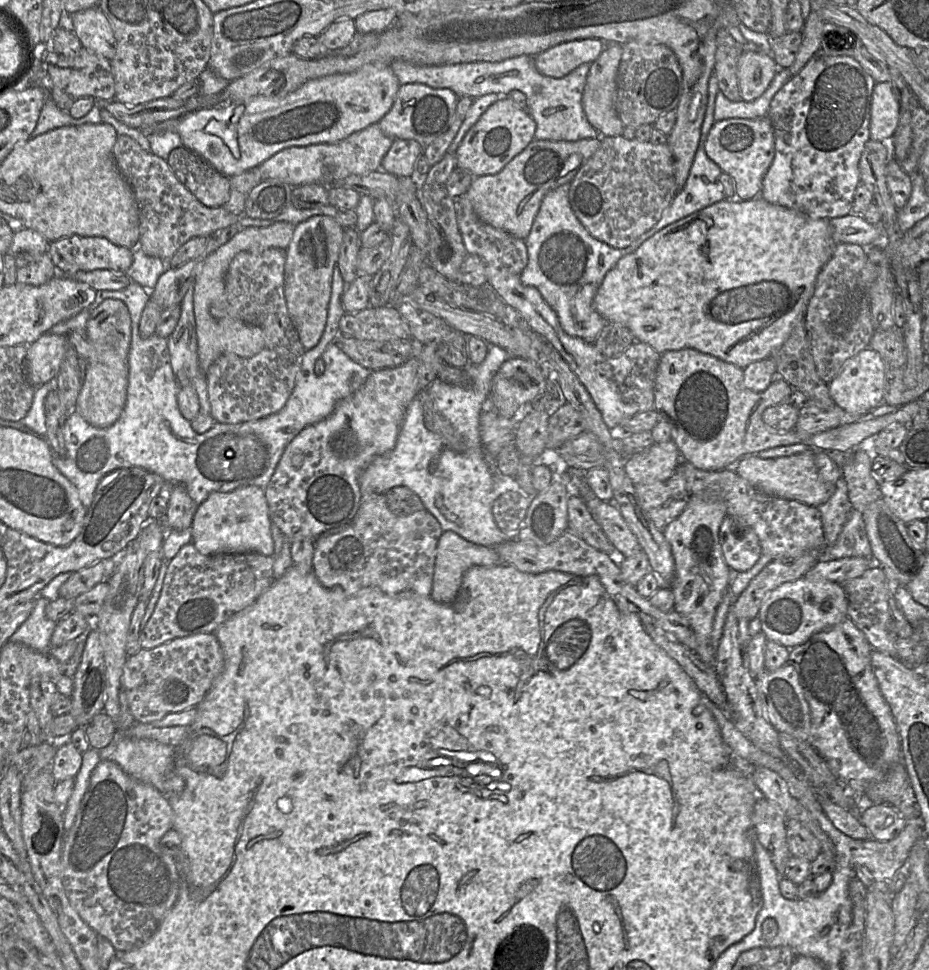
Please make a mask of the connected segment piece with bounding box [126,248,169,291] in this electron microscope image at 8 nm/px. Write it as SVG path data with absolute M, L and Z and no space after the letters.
M136 248L133 251L133 262L126 274L132 281L151 291L168 268L167 261L149 256L140 248Z

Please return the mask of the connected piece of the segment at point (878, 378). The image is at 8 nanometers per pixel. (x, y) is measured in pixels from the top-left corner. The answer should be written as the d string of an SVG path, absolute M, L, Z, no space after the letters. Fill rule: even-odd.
M867 347L850 358L835 378L828 383L833 402L848 413L865 415L881 405L885 389L885 365L880 354Z

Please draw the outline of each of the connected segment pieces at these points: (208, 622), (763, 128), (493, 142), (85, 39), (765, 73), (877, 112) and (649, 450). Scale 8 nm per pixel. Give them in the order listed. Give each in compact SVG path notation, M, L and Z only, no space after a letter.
M188 543L187 545L183 546L178 554L171 561L169 561L160 598L151 618L141 633L141 648L144 650L153 649L177 638L193 636L202 633L214 633L225 621L227 621L234 614L253 604L261 596L261 594L267 588L269 588L269 586L273 583L273 566L273 556L265 556L258 553L219 554L214 556L204 556L195 548L192 543Z
M767 116L715 121L705 142L705 151L723 173L734 179L736 199L752 200L760 197L763 179L775 157L775 139L771 121Z
M508 96L500 97L480 116L457 147L454 153L457 167L469 171L474 177L499 173L534 140L536 127L527 109L519 107Z
M99 6L69 15L68 25L89 51L108 60L115 56L117 42L114 32Z
M743 50L737 64L741 99L759 98L773 80L778 66L772 54Z
M888 82L875 84L872 93L870 139L888 142L894 135L900 118L900 105L892 85Z
M672 441L653 443L626 459L625 472L634 485L666 482L677 469L681 459L682 456Z

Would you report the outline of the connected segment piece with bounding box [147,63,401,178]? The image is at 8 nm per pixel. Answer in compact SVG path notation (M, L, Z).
M368 63L352 73L332 74L309 80L284 96L255 96L241 103L203 107L183 117L161 122L147 133L176 131L181 136L183 146L231 178L258 167L285 148L336 143L354 132L378 123L391 109L400 86L390 65Z

